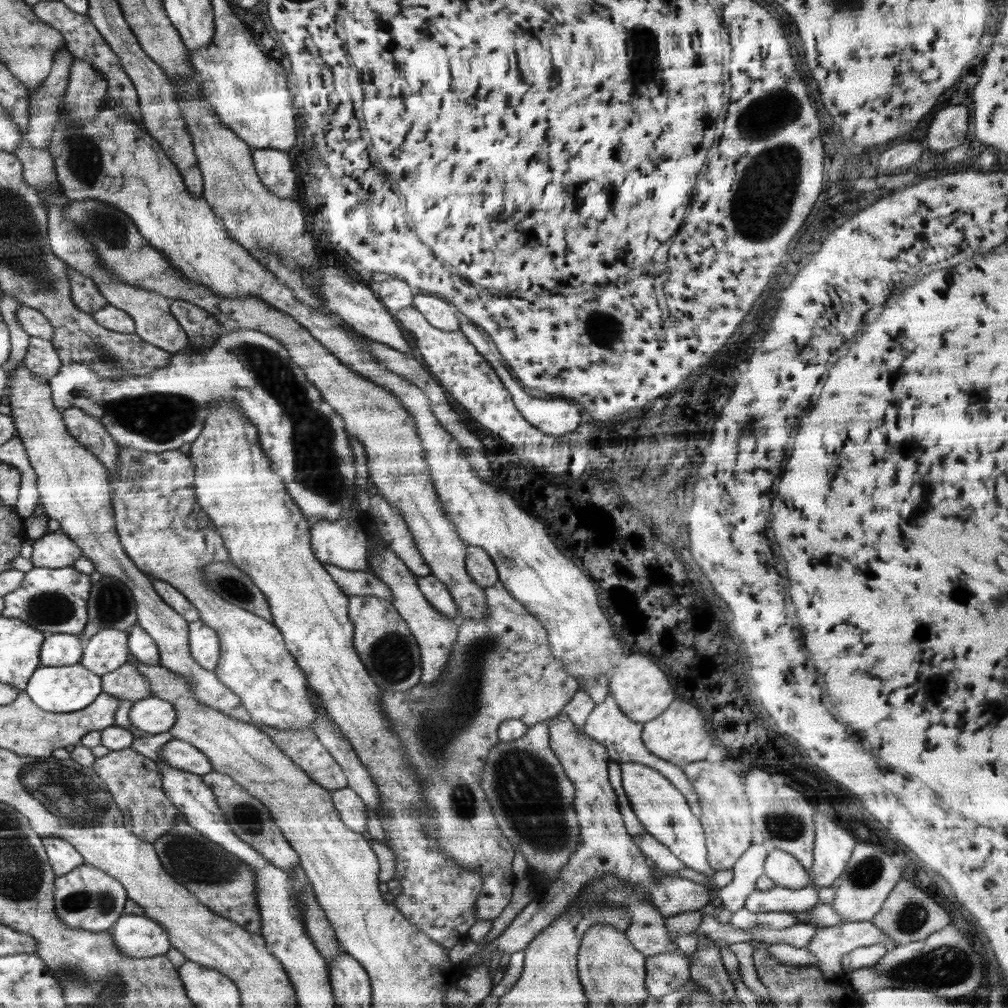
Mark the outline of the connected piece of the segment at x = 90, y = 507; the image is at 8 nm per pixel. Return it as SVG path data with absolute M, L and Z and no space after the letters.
M18 366L16 370L7 372L9 395L7 396L7 404L10 407L13 424L15 424L15 432L21 439L21 443L26 449L30 464L37 476L37 491L39 492L39 502L42 502L44 513L60 522L60 528L75 541L75 543L83 551L82 556L89 558L94 562L95 570L98 570L103 576L115 576L121 580L131 591L138 607L137 625L141 626L157 644L159 650L159 662L172 672L181 674L191 682L191 691L195 697L206 706L214 708L214 710L222 711L222 714L236 718L242 722L251 723L251 717L246 708L242 705L242 699L224 686L219 681L217 674L212 670L206 670L200 666L194 658L191 657L190 651L190 623L177 612L173 607L168 606L163 598L156 592L154 581L143 573L135 565L132 558L128 556L127 551L122 548L118 533L115 527L115 516L111 502L111 485L110 470L106 464L95 454L81 444L68 430L67 425L63 421L62 411L55 405L52 398L52 390L49 382L42 377L34 376L31 370L26 366Z

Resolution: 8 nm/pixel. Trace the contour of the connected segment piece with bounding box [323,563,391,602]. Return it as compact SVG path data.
M323 563L326 572L334 579L334 582L348 596L368 595L385 598L391 602L391 592L387 584L374 576L370 570L348 570L341 569L328 563Z

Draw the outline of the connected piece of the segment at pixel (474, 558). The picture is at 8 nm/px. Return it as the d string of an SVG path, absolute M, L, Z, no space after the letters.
M467 545L465 567L474 582L484 589L499 581L495 564L486 550L480 546Z

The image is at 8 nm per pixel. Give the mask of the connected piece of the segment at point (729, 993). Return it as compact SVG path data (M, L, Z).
M714 943L695 945L692 948L689 964L692 982L705 988L718 1001L730 1001L734 997L735 988L724 968L719 949Z

